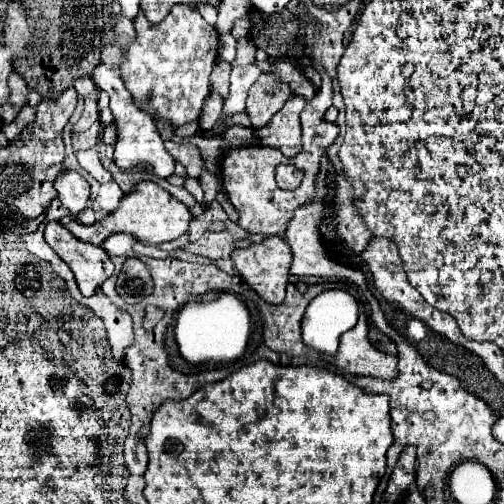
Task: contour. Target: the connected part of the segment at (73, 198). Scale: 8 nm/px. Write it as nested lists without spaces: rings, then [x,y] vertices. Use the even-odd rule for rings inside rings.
[[[63,171],[55,179],[55,191],[57,199],[73,213],[77,215],[87,207],[89,199],[89,183],[85,177],[81,177],[77,171]]]

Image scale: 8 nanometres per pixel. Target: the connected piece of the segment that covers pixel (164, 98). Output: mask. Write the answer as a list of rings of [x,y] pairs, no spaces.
[[[189,5],[173,7],[157,27],[151,27],[139,13],[135,27],[141,27],[141,31],[137,31],[137,41],[127,47],[125,61],[121,65],[123,81],[131,95],[135,95],[135,103],[173,127],[197,121],[203,101],[209,95],[209,75],[217,61],[217,29]]]

